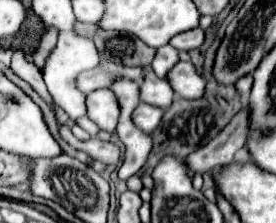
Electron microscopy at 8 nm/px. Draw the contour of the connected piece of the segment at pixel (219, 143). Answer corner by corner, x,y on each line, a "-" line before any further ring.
244,108
240,114
234,116
234,122
230,122
230,126
226,126
226,130
222,130
222,134
214,138
214,142
208,142
206,146
202,146
202,150
196,150
184,160
188,172
204,174
214,166
224,168
232,164
234,154
246,144
248,132
248,114

